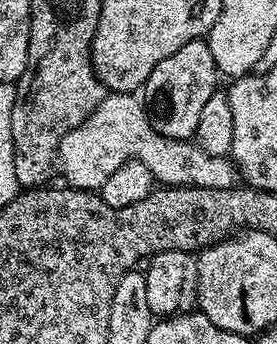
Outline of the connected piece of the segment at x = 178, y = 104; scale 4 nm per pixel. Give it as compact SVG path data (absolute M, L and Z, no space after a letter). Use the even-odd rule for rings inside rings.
M204 39L190 41L182 45L178 53L170 53L166 61L158 61L158 69L150 73L146 84L147 90L157 91L164 102L164 116L155 120L156 130L167 139L191 140L198 129L198 116L202 113L202 108L212 95L217 94L216 79L218 80L218 72L214 65L214 53L210 53Z

